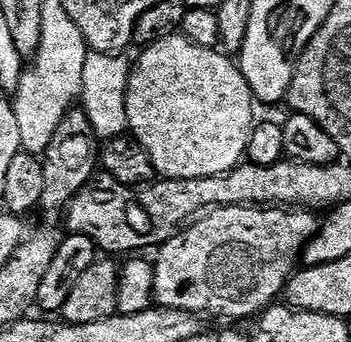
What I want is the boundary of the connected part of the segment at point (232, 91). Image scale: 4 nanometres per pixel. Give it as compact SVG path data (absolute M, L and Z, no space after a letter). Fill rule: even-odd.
M180 33L158 43L148 44L142 51L145 52L138 57L137 64L135 62L132 64L129 72L129 89L125 92L125 104L127 105L127 117L129 118L129 131L131 135L137 138L134 140L151 157L154 172L166 179L198 179L199 177L221 175L225 171L233 170L246 158L249 149L249 138L255 126L253 90L250 89L249 82L243 77L240 66L220 50L212 47L197 47Z

